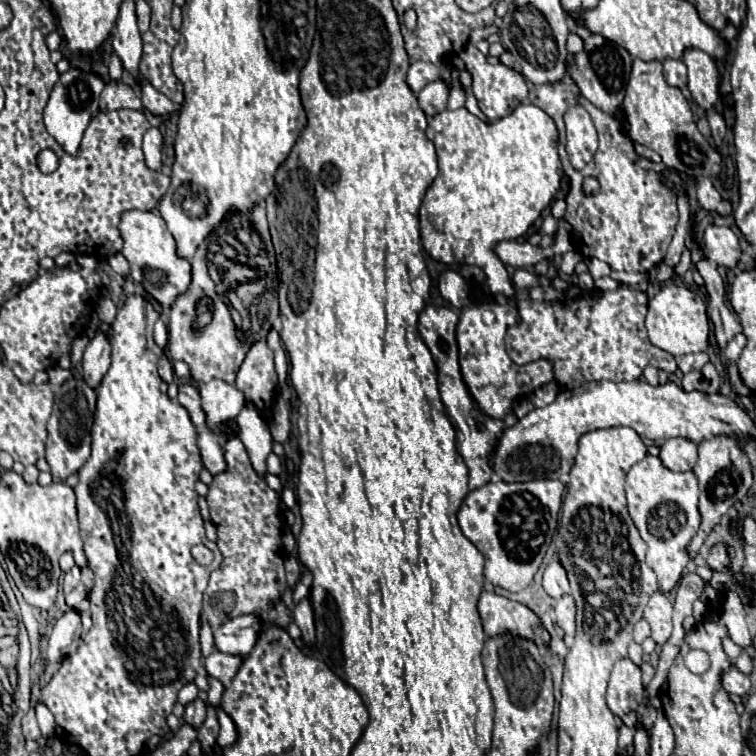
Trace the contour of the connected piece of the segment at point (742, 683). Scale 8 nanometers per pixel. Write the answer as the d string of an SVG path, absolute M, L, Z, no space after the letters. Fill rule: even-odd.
M731 664L731 668L721 676L721 686L727 694L735 694L735 696L745 696L751 690L751 680L747 674L739 672L735 668L735 664Z

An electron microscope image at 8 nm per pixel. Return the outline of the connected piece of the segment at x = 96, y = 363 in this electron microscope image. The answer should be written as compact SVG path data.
M97 332L97 336L87 344L81 360L85 382L91 388L97 388L109 366L111 366L111 344L103 332Z

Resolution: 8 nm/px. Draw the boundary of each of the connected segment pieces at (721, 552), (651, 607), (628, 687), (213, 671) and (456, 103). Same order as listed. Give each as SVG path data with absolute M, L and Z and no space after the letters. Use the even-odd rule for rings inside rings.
M715 544L711 546L709 550L709 556L707 556L707 564L713 572L727 572L729 566L727 566L727 558L729 558L729 548L725 544Z
M653 594L643 610L643 618L651 626L651 640L659 646L663 646L673 630L673 604L661 594Z
M629 658L619 660L613 666L607 696L605 696L611 712L615 712L617 716L625 712L635 712L643 694L645 690L641 686L641 670Z
M213 650L209 656L203 658L201 664L203 664L203 668L205 668L209 678L215 678L215 680L225 684L239 670L241 658L239 656L227 656L227 654L221 654L219 650Z
M455 82L455 86L453 86L453 88L451 88L451 92L449 92L447 108L449 108L449 110L457 110L457 108L461 108L463 104L465 104L465 92L463 92L461 84L459 84L459 82Z

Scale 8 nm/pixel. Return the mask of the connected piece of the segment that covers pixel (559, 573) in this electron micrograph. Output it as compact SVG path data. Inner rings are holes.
M559 562L549 564L547 570L543 572L543 590L551 598L561 598L571 592L569 582L567 582L567 574Z

